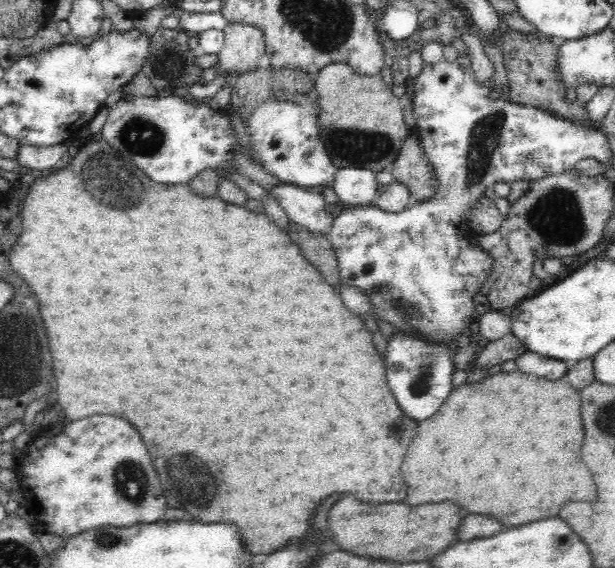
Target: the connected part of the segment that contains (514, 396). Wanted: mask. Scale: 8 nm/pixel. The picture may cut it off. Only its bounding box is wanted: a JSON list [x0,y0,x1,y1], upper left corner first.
[401,370,597,528]

